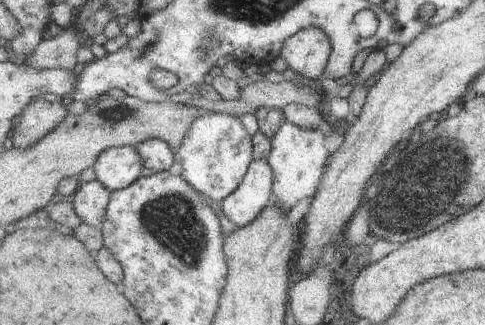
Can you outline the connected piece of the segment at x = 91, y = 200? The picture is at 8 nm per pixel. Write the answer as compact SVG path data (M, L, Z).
M96 180L82 182L80 190L73 194L71 199L83 222L102 231L106 210L110 204L111 190Z

